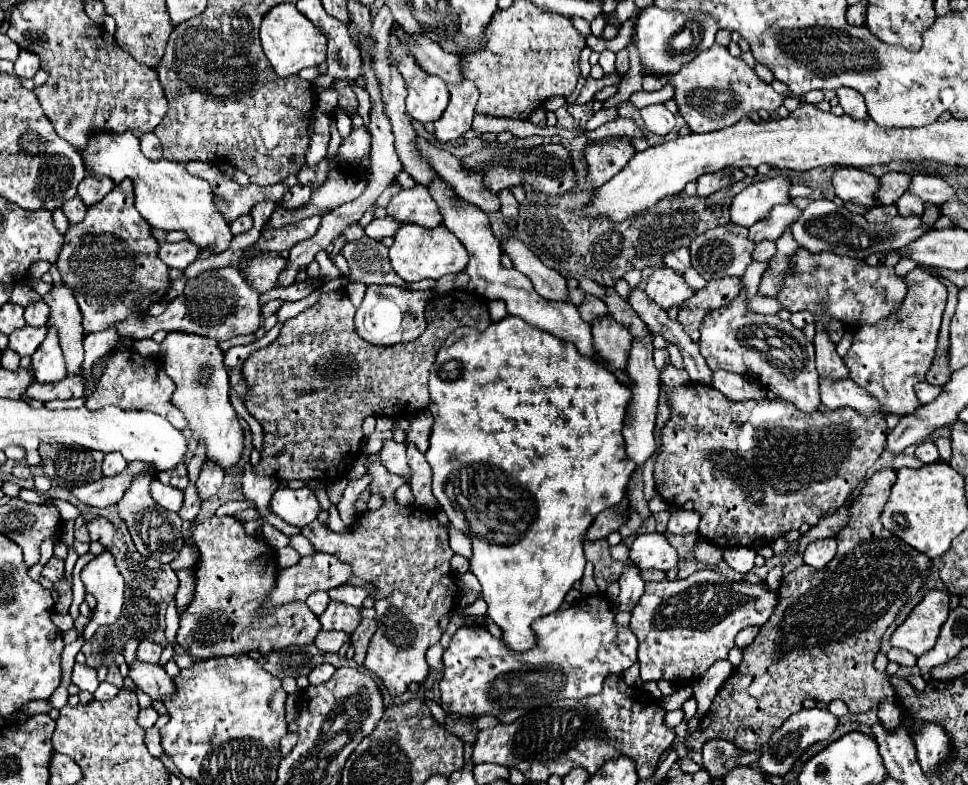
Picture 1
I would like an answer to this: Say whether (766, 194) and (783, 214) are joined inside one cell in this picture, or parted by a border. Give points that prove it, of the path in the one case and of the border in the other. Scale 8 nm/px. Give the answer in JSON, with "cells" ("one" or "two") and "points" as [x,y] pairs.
{"cells":"two","points":[[748,228],[752,227],[760,219],[765,219],[771,208],[790,202]]}

